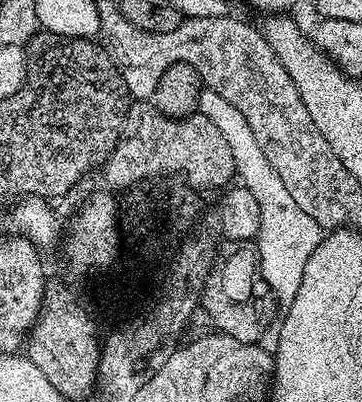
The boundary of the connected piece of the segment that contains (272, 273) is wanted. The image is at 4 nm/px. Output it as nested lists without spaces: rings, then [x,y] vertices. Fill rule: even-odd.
[[[205,90],[200,96],[199,115],[210,118],[214,126],[222,133],[222,138],[230,142],[230,154],[234,154],[236,176],[242,184],[253,192],[261,208],[260,231],[258,235],[258,259],[260,272],[264,279],[281,301],[291,302],[296,291],[302,286],[302,276],[306,270],[306,262],[310,262],[310,254],[319,246],[322,239],[322,229],[302,206],[290,198],[290,190],[282,186],[282,178],[278,178],[278,170],[270,166],[270,158],[262,154],[262,146],[258,146],[258,138],[254,138],[254,130],[246,126],[246,118],[226,102],[218,94]]]

